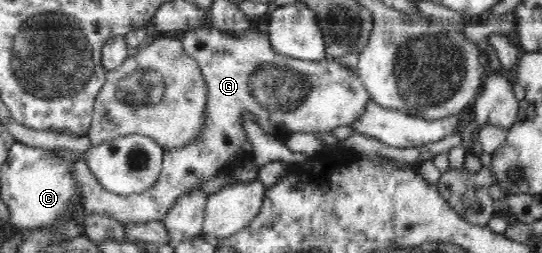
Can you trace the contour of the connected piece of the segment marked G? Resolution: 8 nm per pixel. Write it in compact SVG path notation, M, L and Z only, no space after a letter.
M213 27L184 31L181 43L184 50L196 60L204 76L208 90L206 104L206 123L200 135L187 146L174 150L165 150L162 169L154 185L138 195L116 195L110 193L96 179L86 162L78 160L72 163L72 174L80 182L83 193L83 210L85 215L102 213L117 219L123 226L130 223L150 223L150 221L164 221L166 213L172 209L174 202L182 195L197 191L198 187L212 177L220 176L228 167L233 167L236 159L239 163L246 163L252 153L251 143L242 125L243 114L254 115L258 125L266 135L272 135L282 140L290 133L320 133L330 132L341 126L350 126L364 115L371 95L364 89L359 75L355 70L342 66L339 61L328 58L323 61L306 61L281 55L274 51L268 39L268 34L260 33L256 28L239 34L223 32Z

